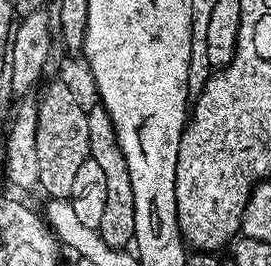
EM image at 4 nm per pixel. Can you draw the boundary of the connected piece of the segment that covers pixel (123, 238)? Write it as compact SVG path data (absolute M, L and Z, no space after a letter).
M101 104L92 105L87 111L89 120L89 152L91 158L105 171L105 209L98 232L101 240L118 250L130 247L135 241L135 213L133 212L133 184L129 180L129 164L121 152L117 132L109 112Z

